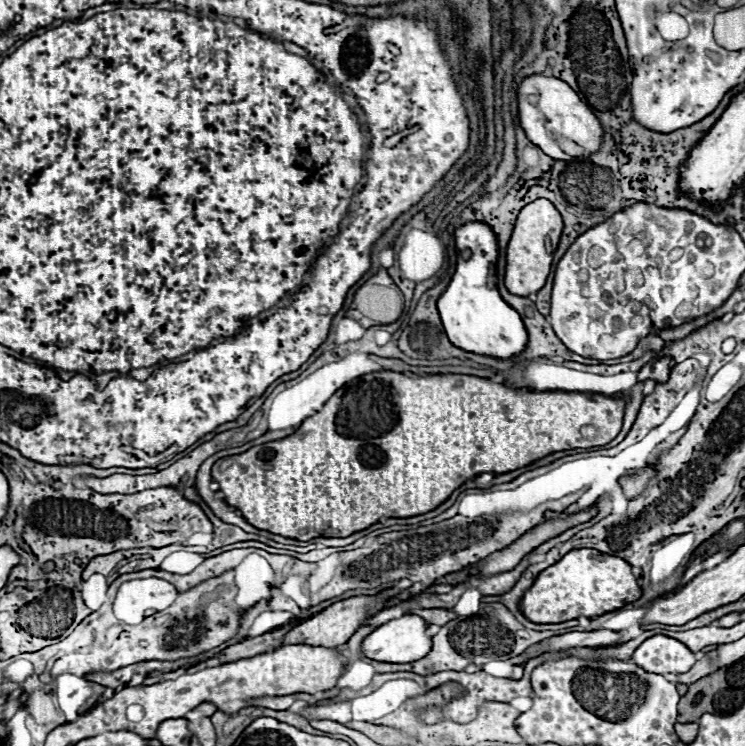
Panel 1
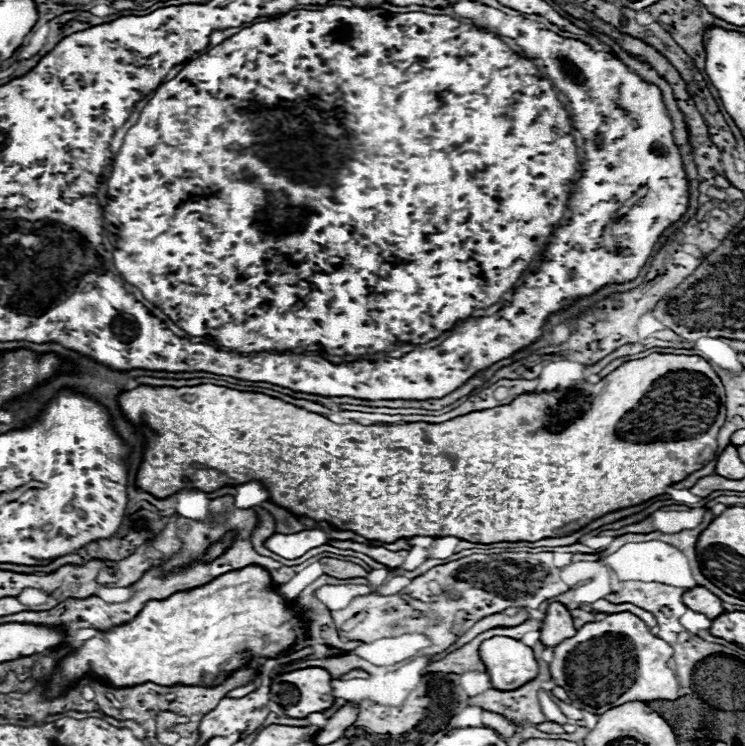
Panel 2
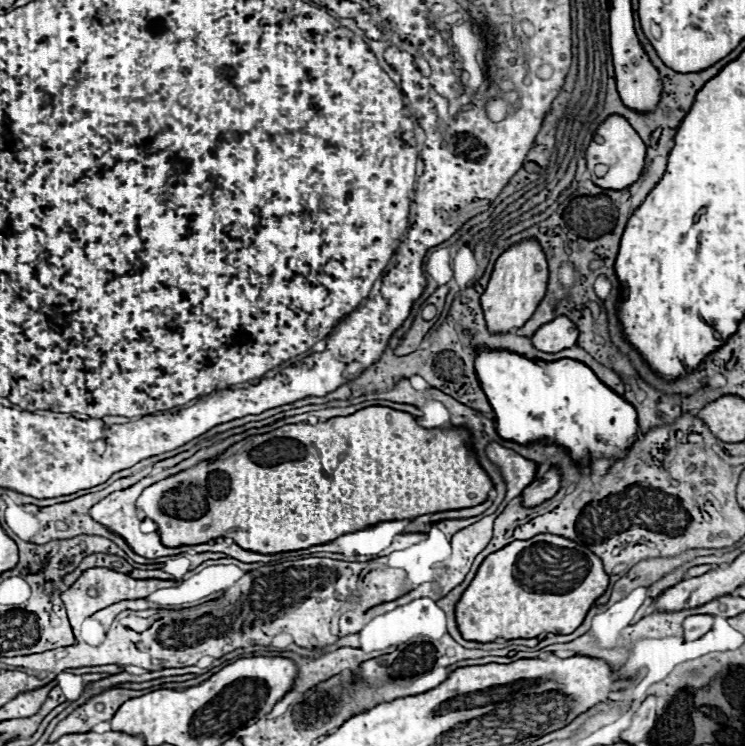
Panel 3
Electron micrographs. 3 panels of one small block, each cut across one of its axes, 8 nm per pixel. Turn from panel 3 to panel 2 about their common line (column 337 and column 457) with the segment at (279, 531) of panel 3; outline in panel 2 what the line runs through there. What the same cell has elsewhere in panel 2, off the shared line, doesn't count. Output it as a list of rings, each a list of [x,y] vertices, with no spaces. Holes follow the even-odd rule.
[[[650,354],[640,360],[624,362],[612,374],[602,378],[596,384],[578,382],[574,388],[566,392],[540,392],[540,394],[522,394],[512,404],[496,406],[490,410],[470,412],[466,416],[452,418],[442,424],[428,422],[406,422],[406,424],[382,424],[382,426],[362,426],[362,424],[334,424],[328,418],[302,410],[298,406],[286,404],[278,398],[256,394],[256,392],[240,392],[226,386],[200,384],[200,386],[136,386],[132,390],[124,390],[118,396],[118,406],[122,416],[126,416],[132,424],[142,424],[148,428],[148,442],[144,442],[142,464],[136,472],[136,488],[144,490],[156,498],[168,498],[184,488],[198,488],[202,492],[214,492],[222,486],[246,484],[250,480],[262,482],[270,494],[270,502],[280,508],[286,508],[294,516],[310,518],[314,522],[328,522],[338,530],[352,530],[366,540],[380,542],[396,542],[406,536],[454,536],[466,542],[476,544],[494,544],[494,542],[536,542],[542,538],[568,536],[586,524],[602,518],[608,512],[616,512],[622,508],[630,508],[642,504],[654,496],[662,496],[668,486],[684,480],[688,474],[700,470],[706,462],[716,456],[716,436],[726,420],[726,390],[712,370],[712,366],[700,356],[676,356],[676,354]]]

